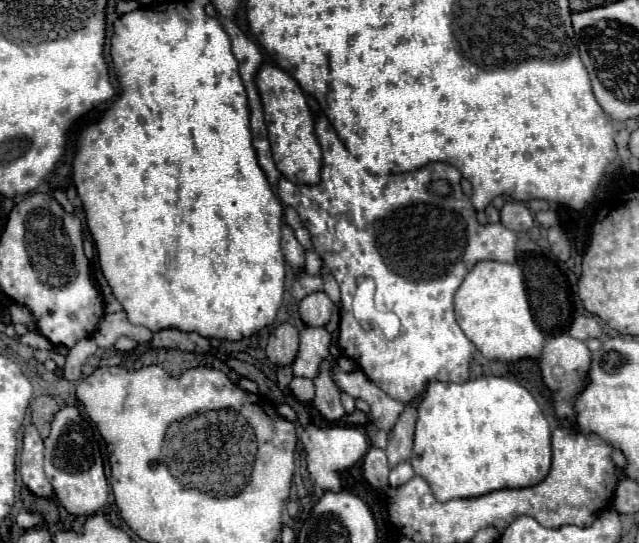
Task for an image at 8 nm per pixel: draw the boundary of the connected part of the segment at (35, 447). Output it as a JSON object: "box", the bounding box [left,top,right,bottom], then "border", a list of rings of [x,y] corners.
{"box":[21,424,53,498],"border":[[[33,424],[25,426],[23,450],[21,450],[21,478],[23,484],[41,498],[53,496],[53,486],[43,474],[43,440]]]}

